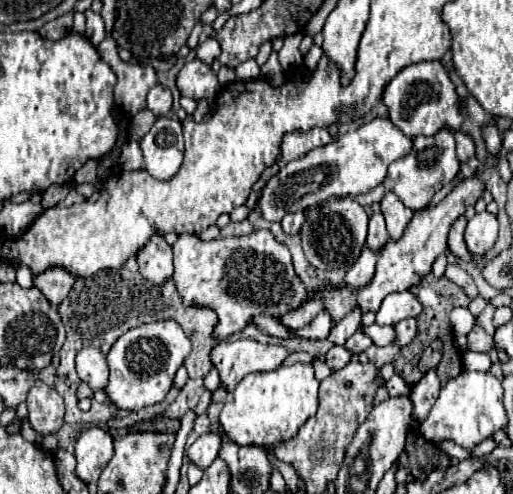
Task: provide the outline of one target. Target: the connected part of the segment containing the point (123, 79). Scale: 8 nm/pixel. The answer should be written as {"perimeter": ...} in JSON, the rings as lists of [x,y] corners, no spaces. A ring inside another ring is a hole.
{"perimeter":[[[107,37],[97,47],[105,63],[109,63],[117,75],[115,103],[131,115],[145,109],[145,97],[151,87],[157,85],[157,71],[151,65],[131,65],[119,57],[115,41]]]}

